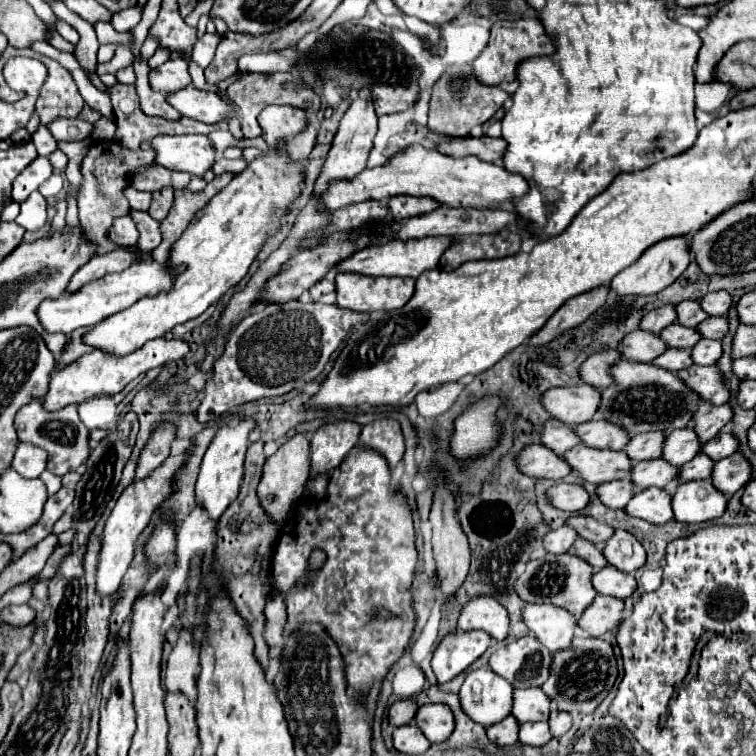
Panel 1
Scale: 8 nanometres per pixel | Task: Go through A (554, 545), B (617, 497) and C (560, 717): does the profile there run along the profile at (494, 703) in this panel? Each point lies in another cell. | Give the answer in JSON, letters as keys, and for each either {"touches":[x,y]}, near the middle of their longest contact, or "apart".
{"A":"apart","B":"apart","C":"apart"}

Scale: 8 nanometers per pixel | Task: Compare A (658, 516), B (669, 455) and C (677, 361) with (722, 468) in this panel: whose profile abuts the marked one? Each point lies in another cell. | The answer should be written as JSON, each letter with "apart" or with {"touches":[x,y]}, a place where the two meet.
{"A":"apart","B":"apart","C":"apart"}

